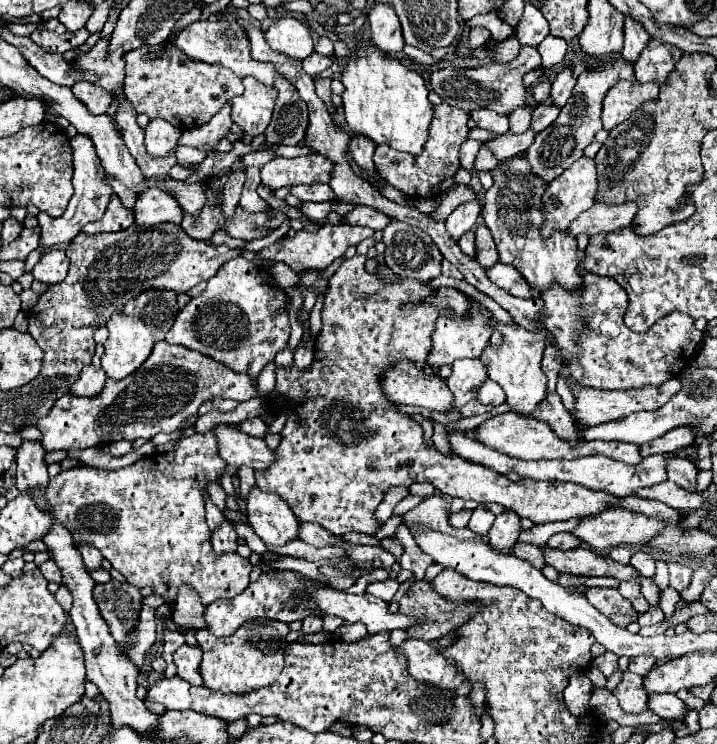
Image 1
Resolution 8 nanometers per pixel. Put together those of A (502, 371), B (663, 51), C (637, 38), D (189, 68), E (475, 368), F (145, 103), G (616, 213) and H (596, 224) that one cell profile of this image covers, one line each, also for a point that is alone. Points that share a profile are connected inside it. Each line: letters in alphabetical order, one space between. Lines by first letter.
A
B
C
D F
E
G H

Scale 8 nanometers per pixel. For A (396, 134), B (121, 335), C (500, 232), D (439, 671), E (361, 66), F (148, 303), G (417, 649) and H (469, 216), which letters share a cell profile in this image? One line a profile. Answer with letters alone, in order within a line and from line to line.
A E
B F
C
D G
H

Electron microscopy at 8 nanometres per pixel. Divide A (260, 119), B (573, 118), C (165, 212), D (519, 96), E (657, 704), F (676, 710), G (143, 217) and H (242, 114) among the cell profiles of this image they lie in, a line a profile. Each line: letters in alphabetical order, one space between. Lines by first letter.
A H
B
C G
D
E F

